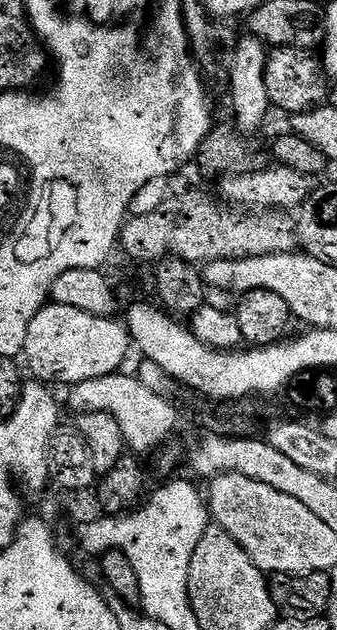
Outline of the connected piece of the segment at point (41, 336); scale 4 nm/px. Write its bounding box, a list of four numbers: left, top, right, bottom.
[22,303,133,386]

